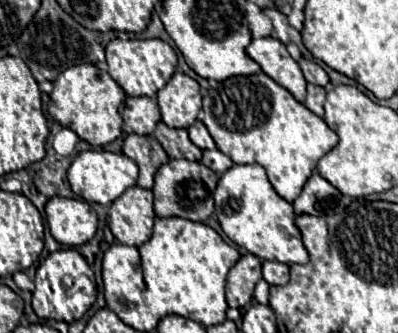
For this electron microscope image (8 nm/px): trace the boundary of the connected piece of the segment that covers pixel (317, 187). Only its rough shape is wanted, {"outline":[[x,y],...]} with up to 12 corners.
{"outline":[[312,172],[292,204],[296,214],[328,216],[344,208],[340,190]]}

